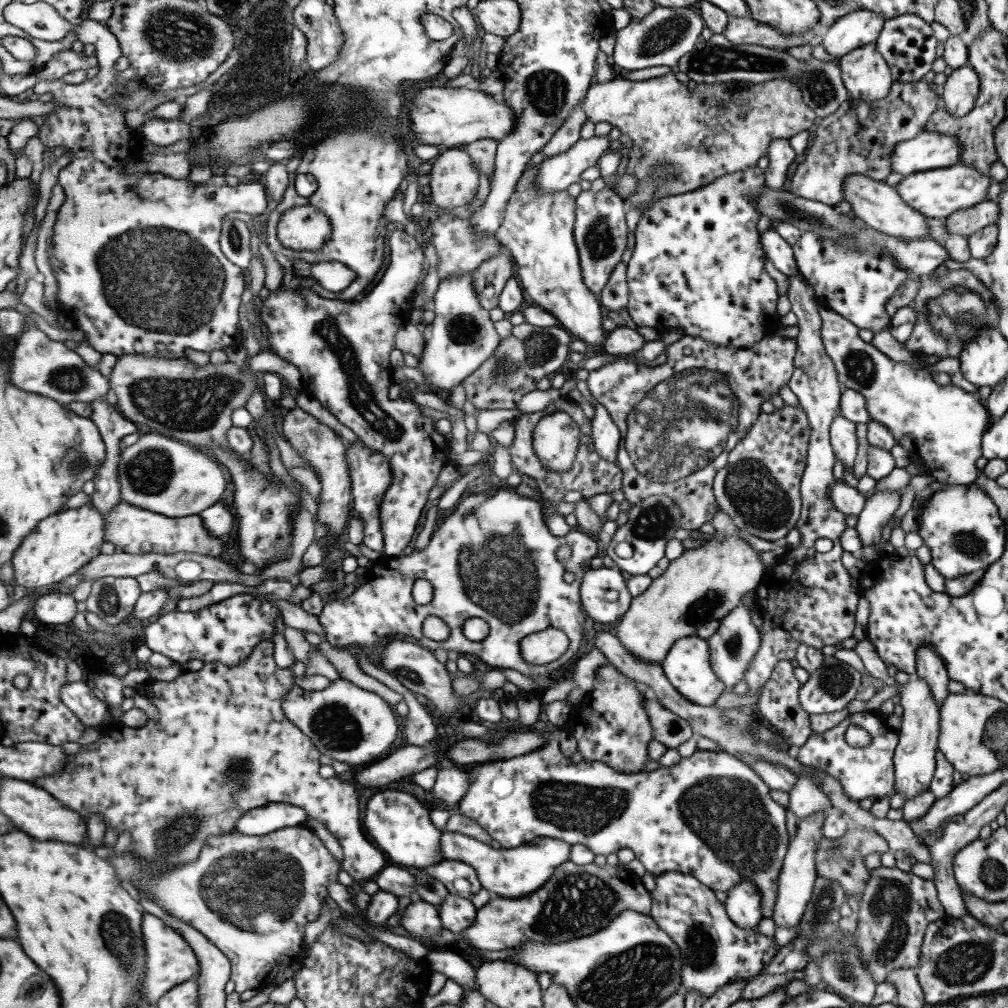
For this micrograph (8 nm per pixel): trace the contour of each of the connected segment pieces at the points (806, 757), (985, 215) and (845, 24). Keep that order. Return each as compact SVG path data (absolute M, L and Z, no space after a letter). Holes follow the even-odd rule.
M857 712L857 714L849 714L845 720L841 720L839 724L835 724L833 728L829 728L827 732L813 732L807 742L801 746L801 750L797 752L797 762L803 764L805 768L815 768L821 774L827 774L831 778L835 778L841 788L843 794L851 800L879 800L879 798L891 798L895 794L895 770L891 766L893 754L895 754L895 746L897 746L897 736L899 730L893 730L887 726L887 716L879 714L879 712ZM849 726L861 726L869 732L871 736L871 744L863 746L863 748L853 748L847 746L843 742L843 732Z
M981 202L975 204L973 208L949 214L945 218L945 228L947 234L961 234L969 238L971 234L983 230L985 226L995 224L997 218L999 218L999 206L995 202Z
M857 10L857 12L845 14L839 20L835 20L829 28L825 28L823 48L831 58L839 60L841 56L853 52L855 48L873 44L883 24L885 24L885 18L877 12Z

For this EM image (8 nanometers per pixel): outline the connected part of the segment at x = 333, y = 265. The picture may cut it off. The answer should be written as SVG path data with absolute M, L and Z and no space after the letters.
M295 260L293 268L297 278L315 278L327 292L337 292L337 294L347 290L357 280L357 274L341 262L321 262L311 266L303 260Z

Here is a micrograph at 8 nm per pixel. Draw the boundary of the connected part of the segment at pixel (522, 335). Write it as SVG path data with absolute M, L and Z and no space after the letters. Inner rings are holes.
M527 322L521 326L515 326L511 338L501 340L501 348L497 348L497 354L463 382L469 402L477 410L517 410L519 400L527 392L537 390L537 382L543 378L549 378L549 374L553 374L563 364L569 342L571 342L571 336L553 326L537 328ZM559 344L563 346L567 344L567 348L563 348L563 352L553 352L553 348Z

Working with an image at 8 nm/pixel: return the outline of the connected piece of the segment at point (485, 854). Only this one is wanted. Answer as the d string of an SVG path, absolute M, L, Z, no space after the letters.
M443 832L443 840L441 840L443 848L443 856L445 860L461 860L471 864L477 870L477 876L483 884L483 888L495 896L503 896L503 898L527 898L533 896L535 892L541 892L541 888L545 888L545 884L549 884L549 880L553 880L555 870L561 864L569 862L571 856L571 844L563 842L563 840L537 840L533 844L525 844L521 848L511 848L511 850L495 850L493 846L467 836L463 832Z

